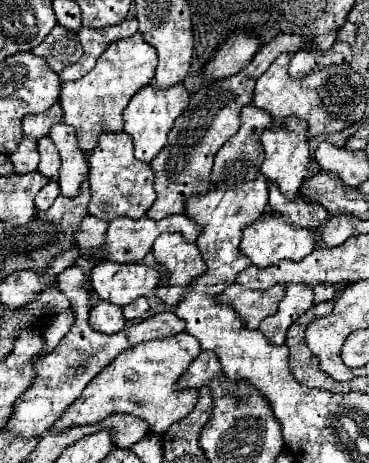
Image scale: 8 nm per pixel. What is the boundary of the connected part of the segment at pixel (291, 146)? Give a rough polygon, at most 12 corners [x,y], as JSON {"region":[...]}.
{"region":[[304,121],[262,133],[260,171],[286,199],[308,173]]}

